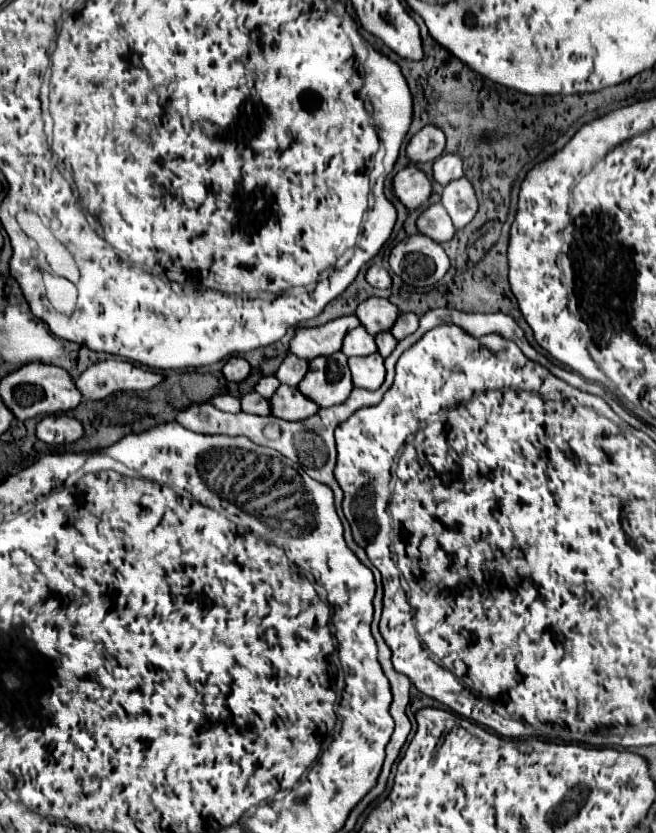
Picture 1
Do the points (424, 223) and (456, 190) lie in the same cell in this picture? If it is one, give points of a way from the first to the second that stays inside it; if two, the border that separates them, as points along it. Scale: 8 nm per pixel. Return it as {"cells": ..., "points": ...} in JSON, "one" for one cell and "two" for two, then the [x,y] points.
{"cells":"two","points":[[440,202],[449,214],[453,227],[458,232]]}

